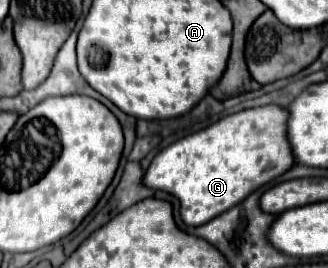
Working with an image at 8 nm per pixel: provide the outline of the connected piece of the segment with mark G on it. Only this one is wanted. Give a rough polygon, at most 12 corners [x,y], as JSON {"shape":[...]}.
{"shape":[[286,109],[228,115],[162,149],[142,185],[204,225],[294,161]]}

